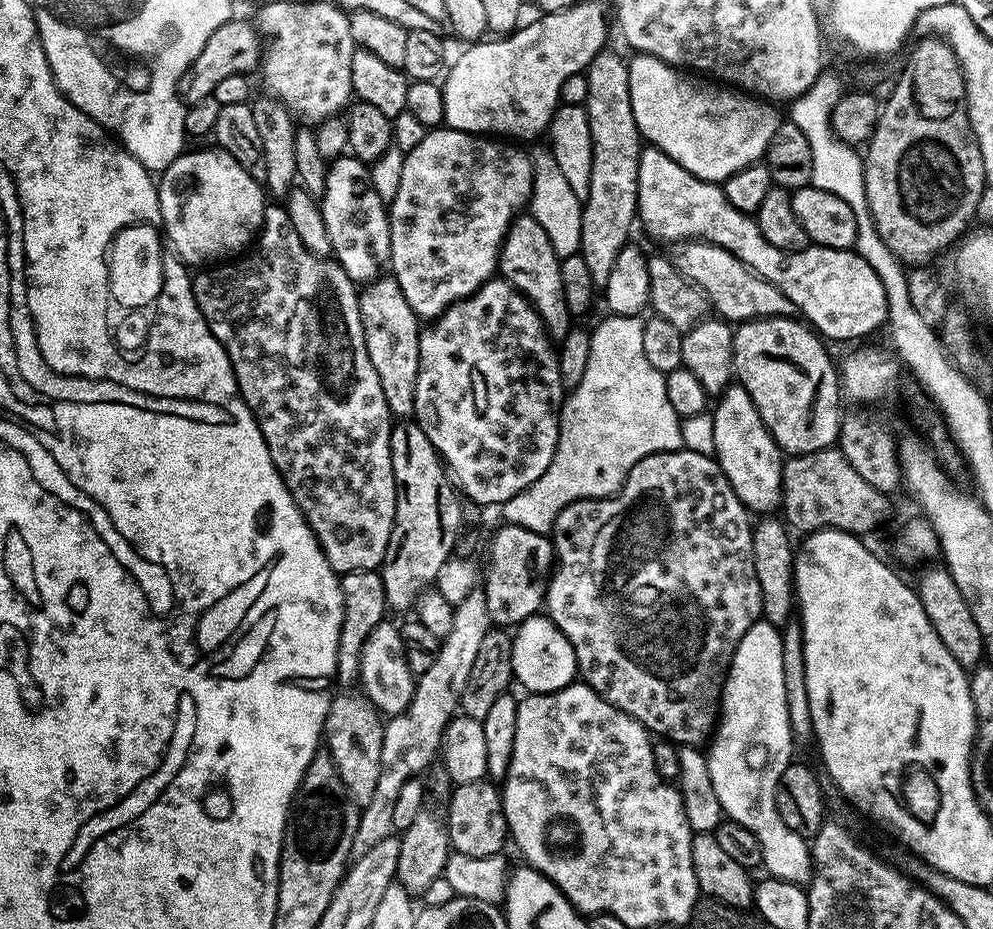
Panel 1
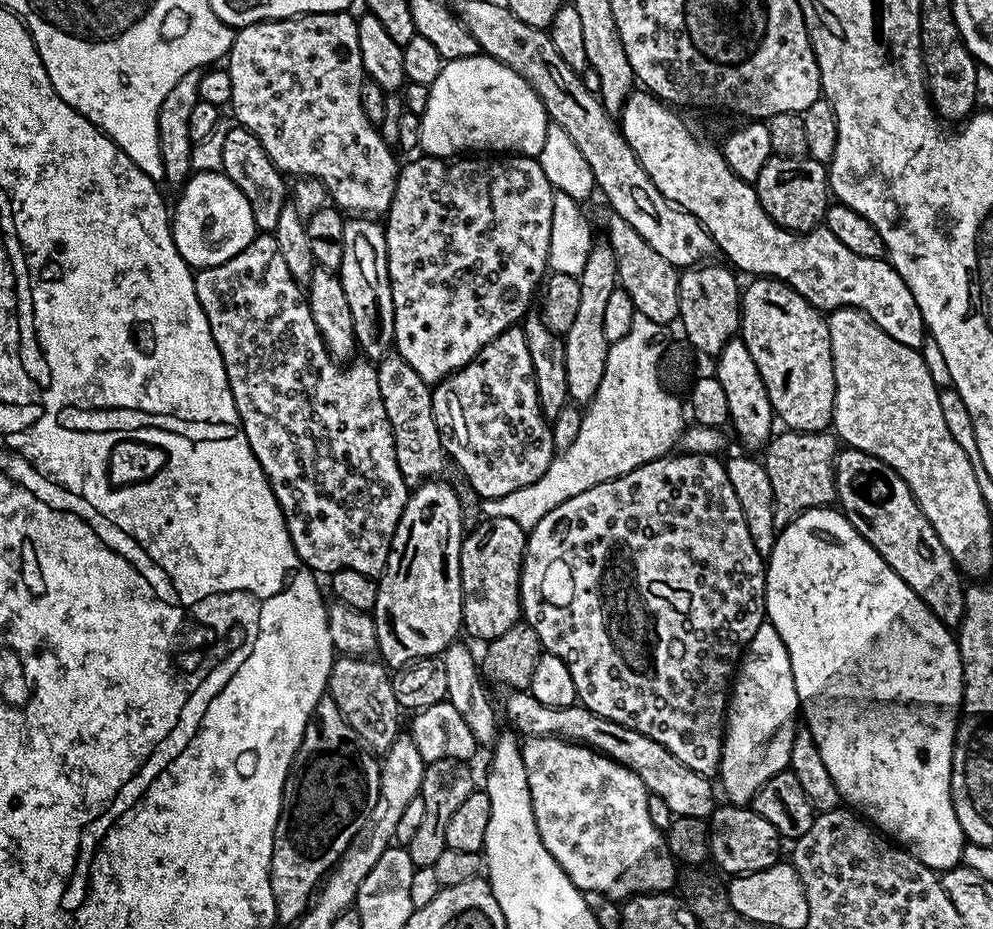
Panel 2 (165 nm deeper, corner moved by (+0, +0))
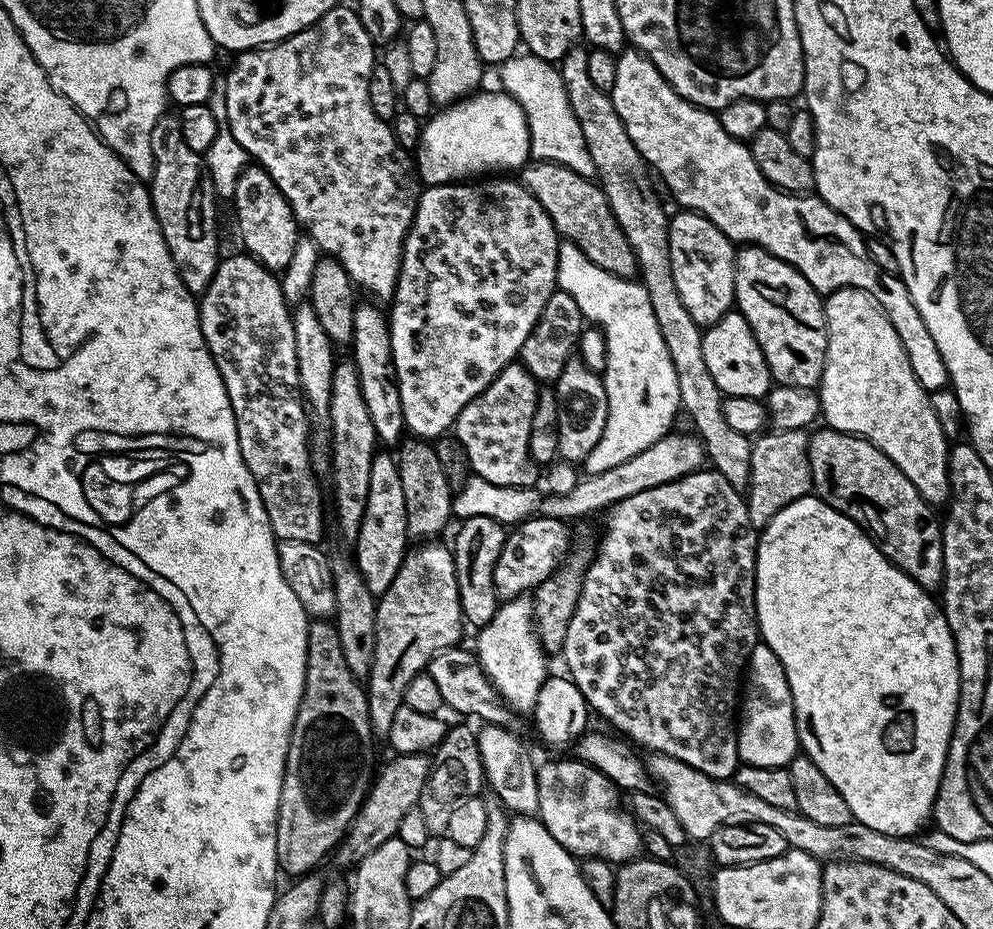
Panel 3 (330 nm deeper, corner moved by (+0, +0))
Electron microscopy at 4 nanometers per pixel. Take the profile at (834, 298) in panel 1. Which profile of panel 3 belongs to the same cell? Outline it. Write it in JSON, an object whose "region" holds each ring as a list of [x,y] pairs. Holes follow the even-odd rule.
{"region":[[[625,50],[616,56],[616,77],[611,93],[614,110],[618,110],[618,118],[622,118],[622,126],[626,126],[626,134],[630,134],[630,142],[642,154],[649,169],[657,177],[664,179],[666,187],[672,191],[674,199],[680,203],[681,209],[690,212],[701,212],[722,234],[740,246],[765,248],[770,254],[782,258],[782,262],[793,264],[810,286],[821,294],[837,292],[843,288],[860,288],[890,318],[890,326],[902,338],[902,346],[906,350],[906,358],[910,358],[910,366],[914,370],[914,378],[929,394],[949,387],[948,371],[942,354],[930,330],[926,330],[926,322],[922,322],[922,314],[918,314],[918,306],[914,306],[914,298],[910,298],[910,290],[906,290],[903,280],[894,272],[882,270],[870,258],[865,233],[857,230],[844,215],[834,210],[815,194],[797,194],[782,192],[758,170],[758,162],[754,162],[751,147],[745,141],[736,140],[726,130],[722,130],[722,122],[715,111],[699,108],[689,100],[683,100],[672,89],[670,82],[658,74],[654,62],[635,50]]]}

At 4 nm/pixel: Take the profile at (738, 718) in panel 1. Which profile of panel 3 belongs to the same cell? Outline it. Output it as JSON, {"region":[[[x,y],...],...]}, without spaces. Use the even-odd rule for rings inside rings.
{"region":[[[757,642],[746,665],[746,679],[742,684],[742,715],[738,720],[736,745],[740,755],[740,764],[750,766],[770,766],[787,768],[800,748],[800,739],[796,733],[796,715],[794,698],[790,694],[790,682],[778,654],[770,646]]]}

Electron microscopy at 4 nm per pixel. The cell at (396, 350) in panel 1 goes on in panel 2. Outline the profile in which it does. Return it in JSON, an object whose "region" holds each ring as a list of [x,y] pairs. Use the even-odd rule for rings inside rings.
{"region":[[[389,354],[379,360],[376,377],[378,394],[382,394],[382,406],[386,406],[386,418],[392,427],[398,470],[402,470],[404,483],[415,486],[439,477],[446,465],[446,453],[434,422],[432,388],[425,380],[418,378],[418,374],[414,374],[414,366],[398,354]]]}

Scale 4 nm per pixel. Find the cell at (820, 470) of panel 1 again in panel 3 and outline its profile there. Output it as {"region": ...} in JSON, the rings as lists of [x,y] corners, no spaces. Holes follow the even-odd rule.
{"region":[[[802,428],[768,430],[755,437],[750,458],[750,478],[746,489],[746,503],[753,528],[767,528],[768,523],[775,520],[786,506],[799,502],[813,491],[808,438],[809,433]]]}

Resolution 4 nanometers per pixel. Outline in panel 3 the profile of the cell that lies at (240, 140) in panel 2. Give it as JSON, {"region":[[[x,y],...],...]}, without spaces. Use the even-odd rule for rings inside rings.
{"region":[[[252,162],[241,172],[237,180],[237,188],[230,199],[236,204],[236,228],[240,231],[240,240],[244,243],[243,251],[254,257],[262,266],[277,274],[283,273],[290,265],[290,258],[294,255],[295,244],[302,232],[292,213],[290,202],[278,190],[274,178],[259,164]]]}

